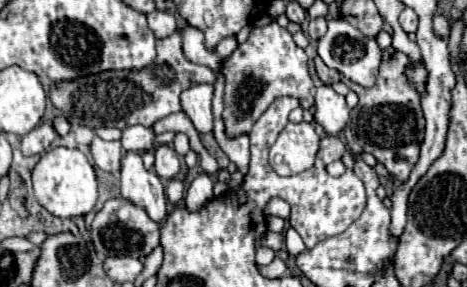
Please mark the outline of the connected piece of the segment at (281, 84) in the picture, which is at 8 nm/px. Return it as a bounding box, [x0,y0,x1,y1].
[225,22,315,136]

